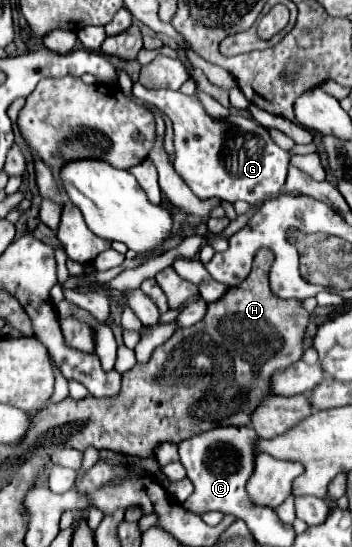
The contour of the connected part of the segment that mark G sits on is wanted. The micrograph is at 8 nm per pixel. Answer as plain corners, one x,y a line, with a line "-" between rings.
133,81
133,95
159,107
171,119
175,129
173,167
199,199
217,197
229,203
241,199
255,205
265,195
279,193
285,187
289,153
281,149
255,119
231,113
227,119
215,121
203,111
195,95
187,97
171,89
147,89
139,81

